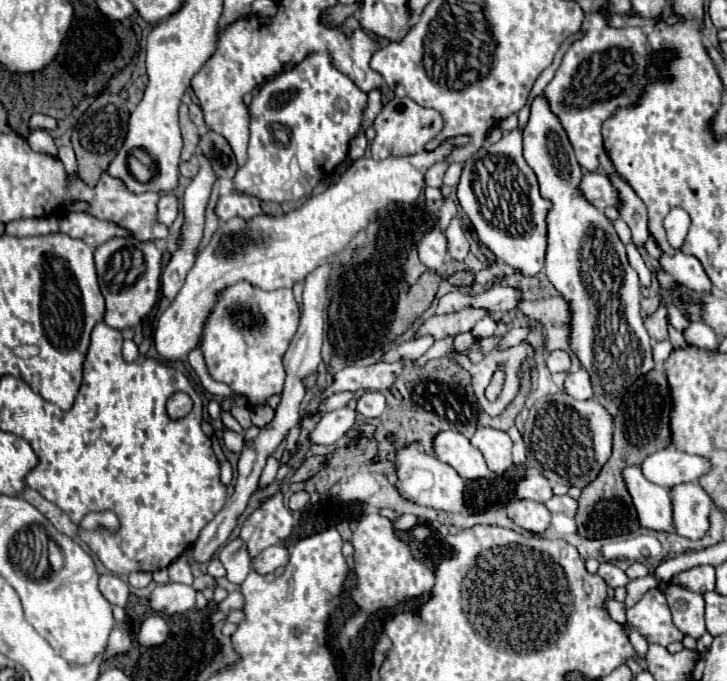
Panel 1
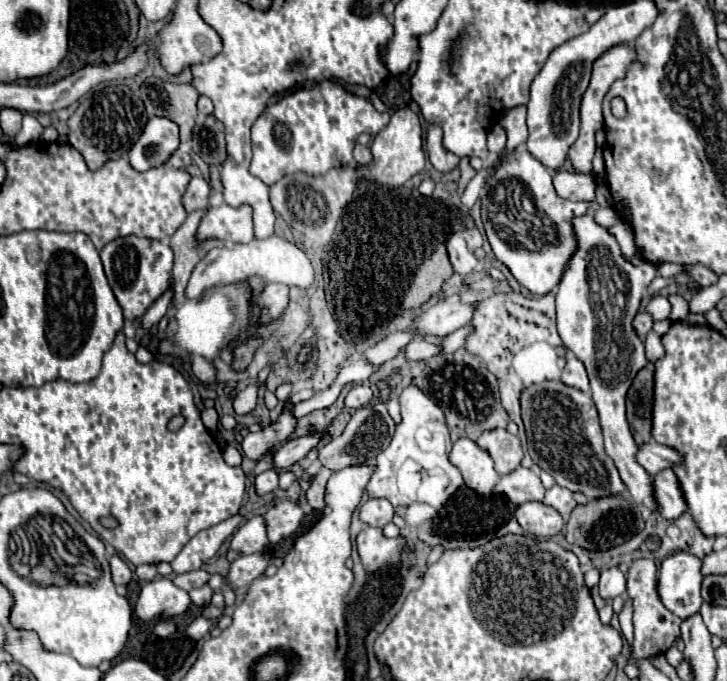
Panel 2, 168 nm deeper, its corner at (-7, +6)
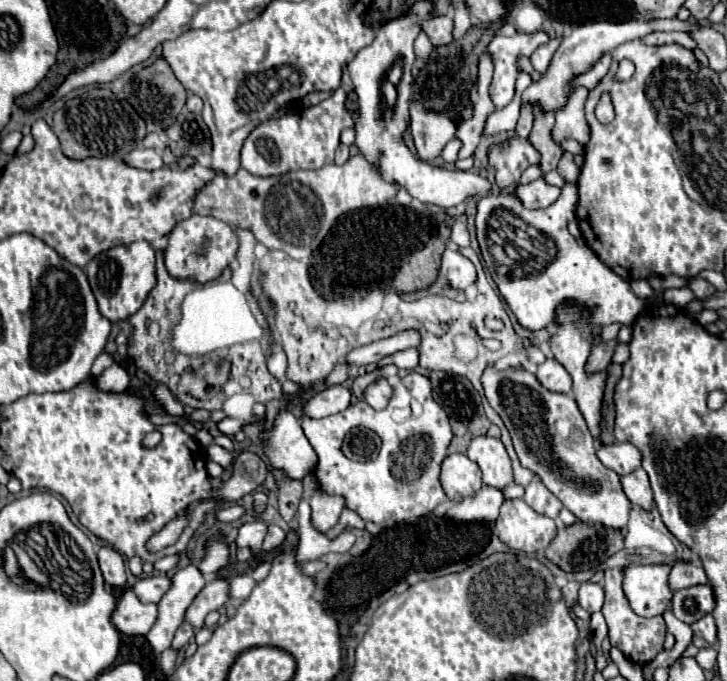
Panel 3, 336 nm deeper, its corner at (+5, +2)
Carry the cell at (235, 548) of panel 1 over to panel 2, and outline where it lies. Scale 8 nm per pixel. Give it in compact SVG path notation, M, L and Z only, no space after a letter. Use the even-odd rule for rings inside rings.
M254 516L234 532L230 550L246 556L246 554L254 554L256 550L266 548L266 544L268 544L268 538L266 538L264 520L262 516Z

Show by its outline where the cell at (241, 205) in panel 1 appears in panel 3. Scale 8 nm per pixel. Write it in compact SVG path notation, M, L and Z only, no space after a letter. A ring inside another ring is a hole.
M192 214L188 220L176 222L172 232L168 234L168 244L164 248L164 264L172 278L206 284L220 278L222 270L234 260L236 250L238 236L226 222L212 216Z

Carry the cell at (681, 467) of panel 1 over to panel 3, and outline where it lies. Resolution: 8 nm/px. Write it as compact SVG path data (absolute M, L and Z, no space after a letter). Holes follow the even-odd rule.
M622 442L622 444L610 444L610 446L600 446L596 450L596 458L610 470L614 470L618 476L628 474L628 470L634 470L640 466L640 452L636 446Z

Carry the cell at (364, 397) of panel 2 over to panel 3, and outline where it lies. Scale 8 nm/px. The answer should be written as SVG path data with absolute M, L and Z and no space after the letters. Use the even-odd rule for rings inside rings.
M328 386L328 388L312 394L308 400L304 400L302 412L310 418L324 418L328 414L346 410L350 400L352 400L352 394L344 386Z

